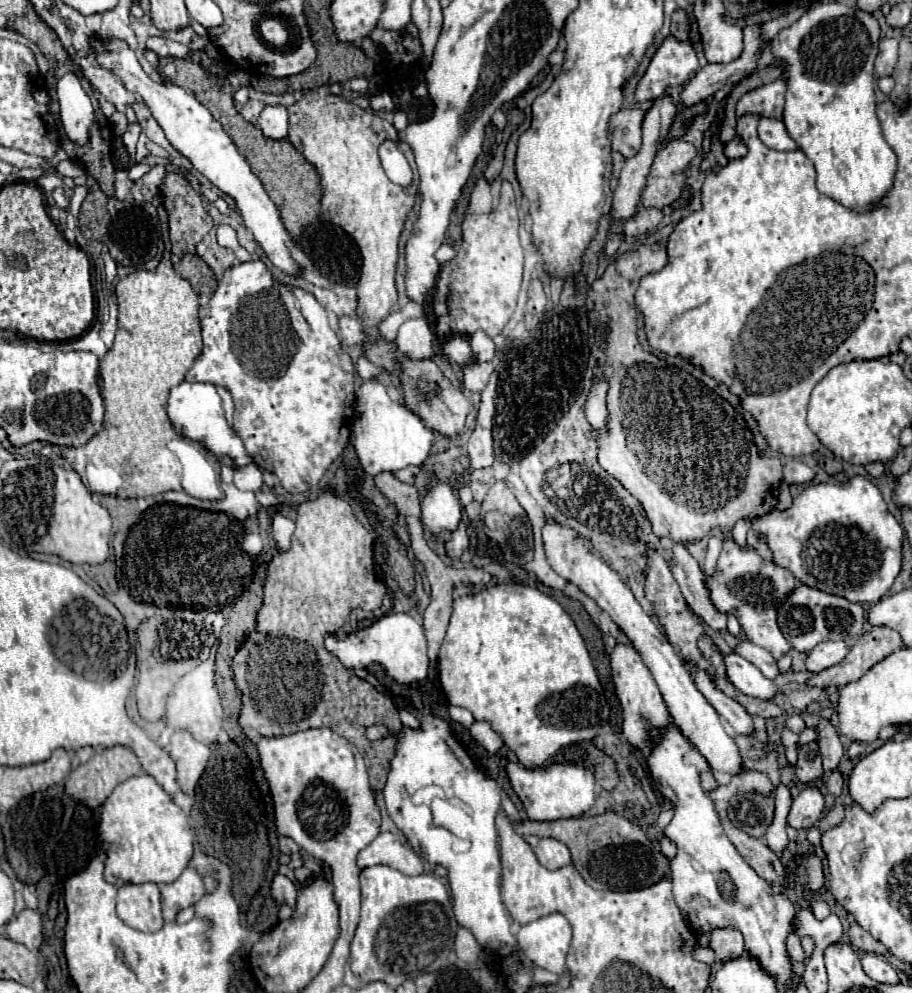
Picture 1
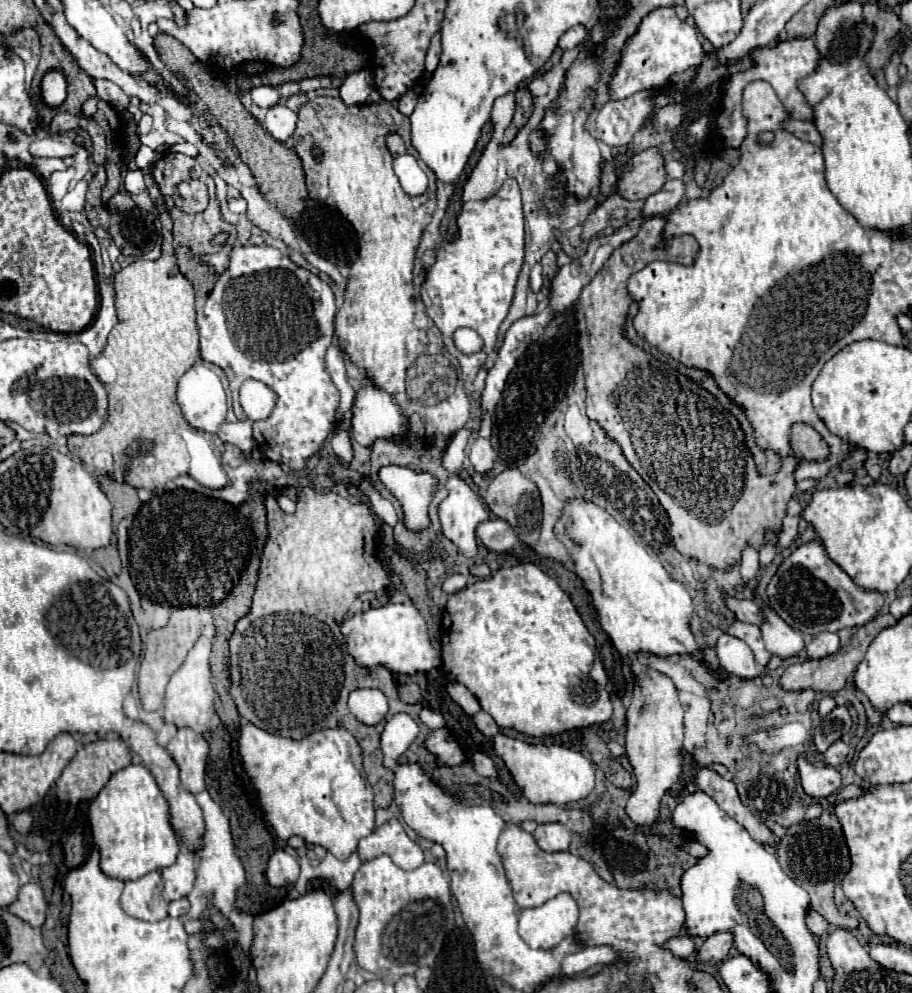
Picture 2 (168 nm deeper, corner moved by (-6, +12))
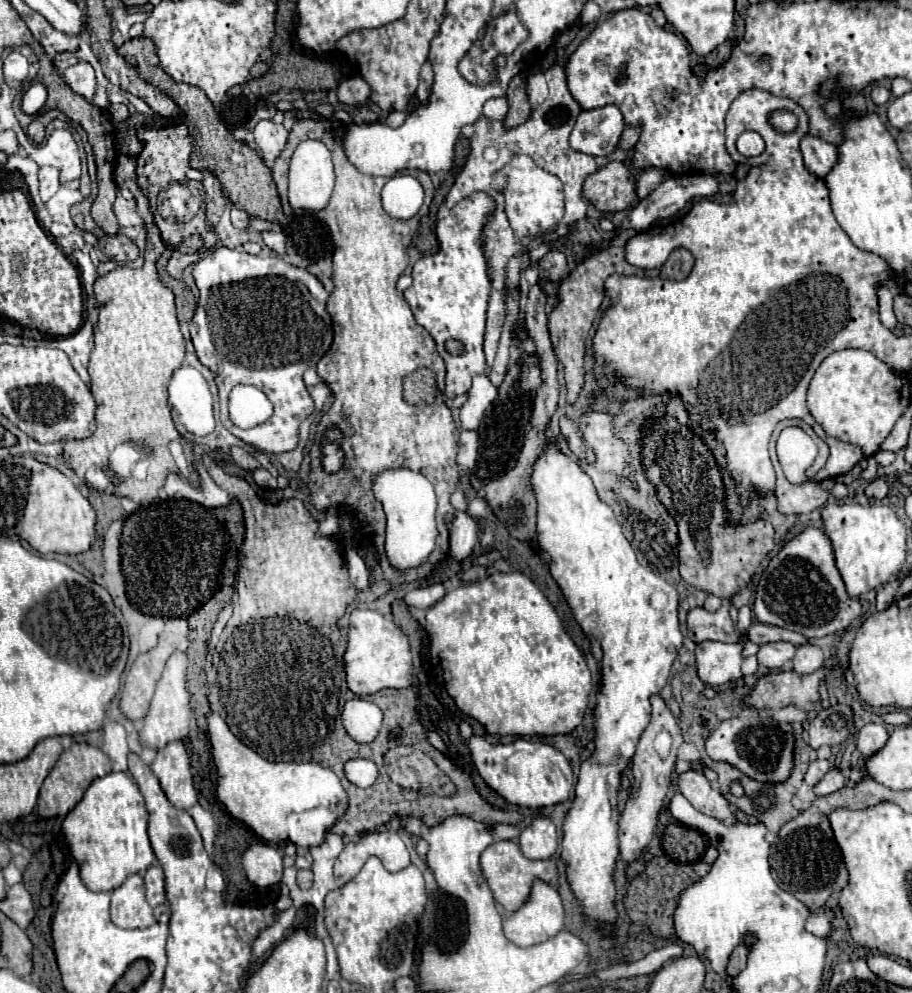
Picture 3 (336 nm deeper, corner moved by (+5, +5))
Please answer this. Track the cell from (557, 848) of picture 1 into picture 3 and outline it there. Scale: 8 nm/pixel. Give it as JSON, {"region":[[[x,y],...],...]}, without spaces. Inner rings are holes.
{"region":[[[536,817],[518,835],[520,849],[528,859],[550,859],[558,849],[558,833],[548,817]]]}

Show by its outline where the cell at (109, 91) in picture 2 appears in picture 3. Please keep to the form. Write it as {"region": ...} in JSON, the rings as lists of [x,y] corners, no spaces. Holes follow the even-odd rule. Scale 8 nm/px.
{"region":[[[78,63],[74,67],[68,67],[62,71],[60,75],[78,95],[90,99],[94,95],[94,87],[96,87],[96,77],[94,77],[94,69],[90,63]]]}

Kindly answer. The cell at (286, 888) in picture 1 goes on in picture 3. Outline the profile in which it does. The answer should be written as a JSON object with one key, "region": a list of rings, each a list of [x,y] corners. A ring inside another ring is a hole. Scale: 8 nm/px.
{"region":[[[254,843],[242,853],[242,867],[248,881],[258,887],[270,887],[282,879],[283,855],[266,843]]]}

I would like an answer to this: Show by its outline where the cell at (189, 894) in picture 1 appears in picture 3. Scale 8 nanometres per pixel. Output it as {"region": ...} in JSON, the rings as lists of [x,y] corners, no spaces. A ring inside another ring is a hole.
{"region":[[[156,863],[146,869],[144,873],[144,885],[146,885],[146,899],[152,907],[166,903],[166,889],[164,889],[164,871]]]}

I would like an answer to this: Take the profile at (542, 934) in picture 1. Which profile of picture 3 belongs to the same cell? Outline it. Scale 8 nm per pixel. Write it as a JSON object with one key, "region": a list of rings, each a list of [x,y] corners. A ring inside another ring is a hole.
{"region":[[[534,879],[532,891],[530,891],[526,903],[518,911],[514,911],[512,915],[508,915],[504,919],[504,935],[512,943],[516,943],[518,947],[530,947],[530,945],[538,945],[542,941],[548,941],[550,937],[554,937],[562,929],[564,929],[562,897],[552,883],[546,883],[546,881],[540,881],[540,879]]]}

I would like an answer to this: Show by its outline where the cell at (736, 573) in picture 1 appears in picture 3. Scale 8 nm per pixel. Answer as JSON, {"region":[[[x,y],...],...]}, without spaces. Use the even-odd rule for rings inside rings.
{"region":[[[784,641],[778,643],[766,643],[758,651],[758,663],[768,669],[780,669],[786,661],[790,661],[796,653],[796,647]]]}

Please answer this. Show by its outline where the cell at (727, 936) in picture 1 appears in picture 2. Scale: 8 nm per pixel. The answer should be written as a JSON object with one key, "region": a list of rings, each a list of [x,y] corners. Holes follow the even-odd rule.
{"region":[[[717,932],[705,940],[705,944],[699,948],[699,960],[701,962],[721,962],[733,948],[733,934],[731,932]]]}

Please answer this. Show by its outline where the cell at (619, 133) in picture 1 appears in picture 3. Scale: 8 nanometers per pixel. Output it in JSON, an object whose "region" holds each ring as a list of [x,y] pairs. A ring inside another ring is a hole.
{"region":[[[616,105],[582,111],[570,133],[570,147],[586,155],[606,155],[616,149],[624,119]]]}

